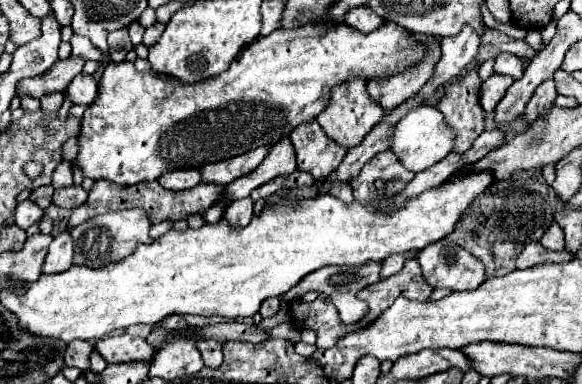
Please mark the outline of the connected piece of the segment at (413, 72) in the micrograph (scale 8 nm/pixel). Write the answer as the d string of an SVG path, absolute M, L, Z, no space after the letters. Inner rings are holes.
M418 35L418 41L426 43L426 47L430 49L420 63L406 69L404 73L390 75L382 81L370 81L366 85L370 99L376 101L384 111L398 107L408 97L416 95L420 91L420 87L432 77L434 65L440 57L440 41L436 37L428 37L428 35Z

